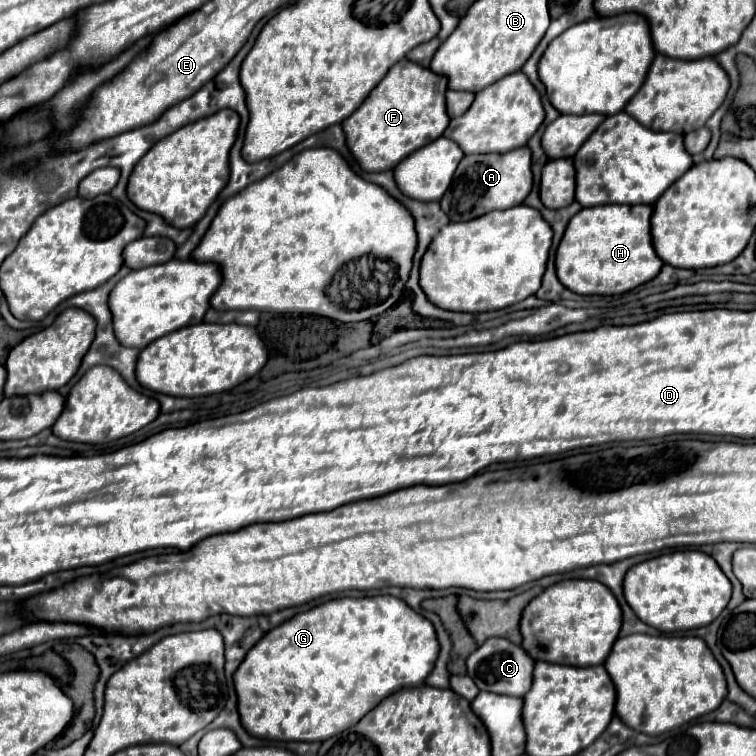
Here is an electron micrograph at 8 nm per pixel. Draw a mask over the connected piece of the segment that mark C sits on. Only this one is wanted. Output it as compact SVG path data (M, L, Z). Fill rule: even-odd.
M492 637L468 657L466 665L468 665L468 675L478 685L478 689L500 693L500 695L524 697L532 685L532 677L534 677L532 671L536 661L520 645L514 645L508 639Z

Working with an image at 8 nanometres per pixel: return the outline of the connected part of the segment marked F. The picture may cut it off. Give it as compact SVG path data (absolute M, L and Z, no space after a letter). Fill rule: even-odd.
M408 59L398 61L386 73L370 97L342 123L346 143L364 171L394 169L416 149L436 141L446 131L450 117L446 113L448 77L438 75Z

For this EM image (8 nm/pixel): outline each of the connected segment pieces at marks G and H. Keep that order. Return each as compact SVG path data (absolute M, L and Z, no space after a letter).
M392 595L360 597L360 599L342 597L342 599L326 601L314 609L300 613L300 615L294 615L290 621L284 621L282 625L274 627L270 633L266 633L266 637L262 637L262 641L258 641L258 645L254 645L254 649L250 649L250 653L246 655L246 661L242 661L242 665L234 673L234 687L236 687L236 695L238 695L240 721L250 735L260 737L260 739L270 739L270 741L326 741L332 735L342 733L348 727L356 725L368 711L372 711L388 695L392 695L400 689L406 689L406 687L424 685L426 677L432 673L434 663L438 659L438 649L440 649L440 645L436 639L434 625L426 617L412 611L404 601L400 601Z
M600 205L582 209L570 219L556 253L560 283L580 295L620 295L654 279L664 261L652 247L650 217L650 205Z

